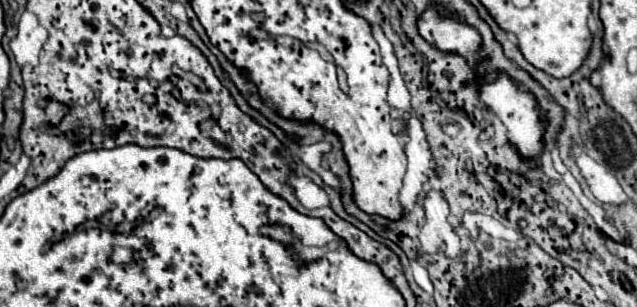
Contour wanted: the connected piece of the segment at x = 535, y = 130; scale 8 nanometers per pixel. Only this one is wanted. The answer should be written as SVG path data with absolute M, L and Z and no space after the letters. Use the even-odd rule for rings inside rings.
M501 75L493 83L481 83L481 101L505 123L509 141L519 147L519 153L523 157L535 157L535 155L541 153L541 149L543 149L541 135L543 135L545 123L539 117L537 101L535 101L533 95L519 89L519 85L515 81L511 81L507 75Z

